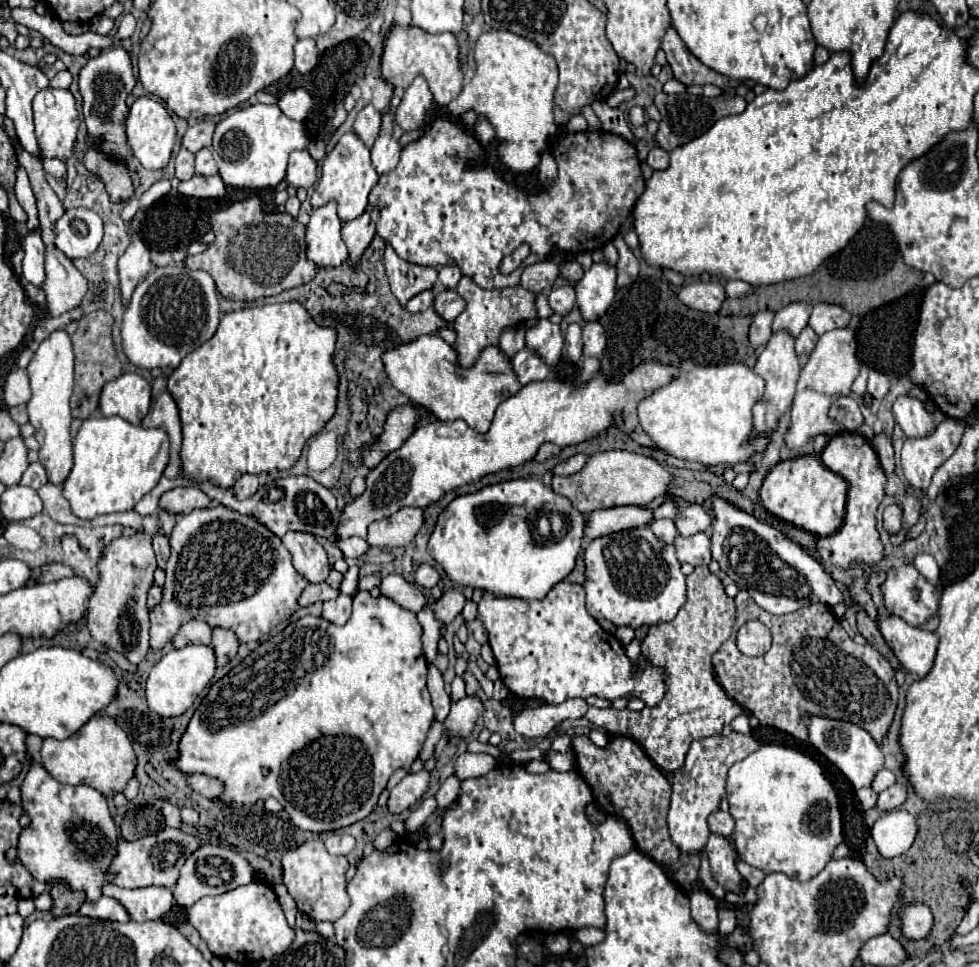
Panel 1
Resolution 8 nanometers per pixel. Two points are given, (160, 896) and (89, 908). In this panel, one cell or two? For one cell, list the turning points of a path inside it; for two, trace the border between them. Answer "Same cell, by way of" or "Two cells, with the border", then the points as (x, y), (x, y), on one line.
Two cells, with the border (103, 896), (113, 897), (114, 899), (117, 899), (126, 908), (126, 911), (128, 911), (128, 915), (130, 915), (131, 920)

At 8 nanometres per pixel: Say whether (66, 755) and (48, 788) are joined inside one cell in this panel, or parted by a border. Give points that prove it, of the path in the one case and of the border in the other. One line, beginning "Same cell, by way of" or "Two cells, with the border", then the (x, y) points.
Two cells, with the border (41, 763), (42, 767), (50, 774), (50, 777), (53, 777), (58, 783), (75, 786), (84, 784), (94, 788)

